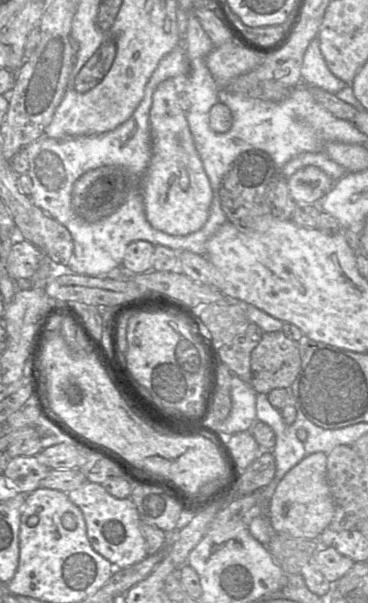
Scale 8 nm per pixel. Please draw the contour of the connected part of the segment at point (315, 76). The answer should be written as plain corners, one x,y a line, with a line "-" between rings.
318,36
306,49
301,66
301,77
305,86
315,86
332,94
336,94
347,85
328,68
320,51

